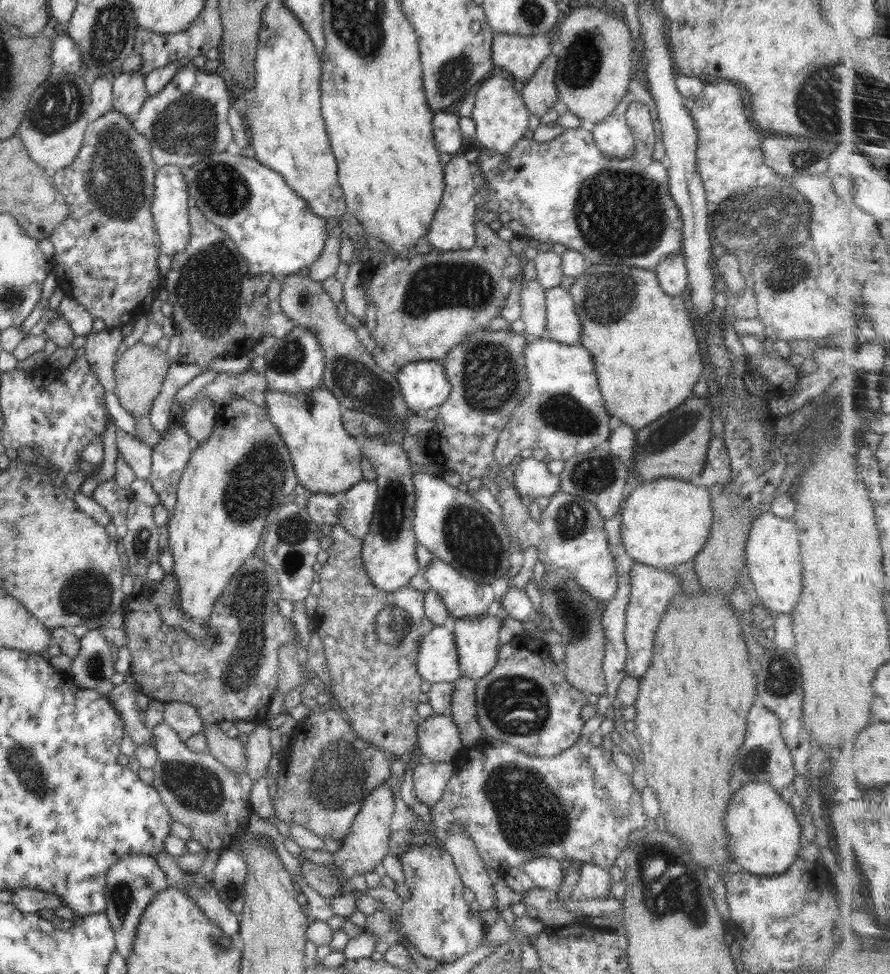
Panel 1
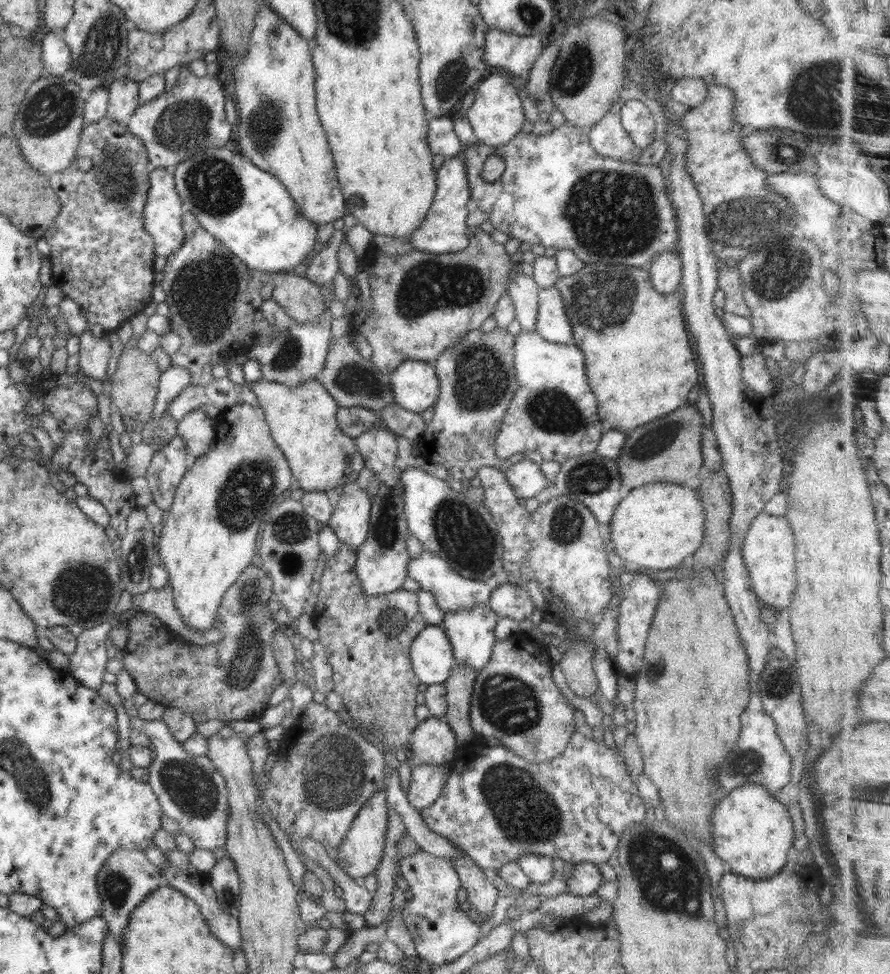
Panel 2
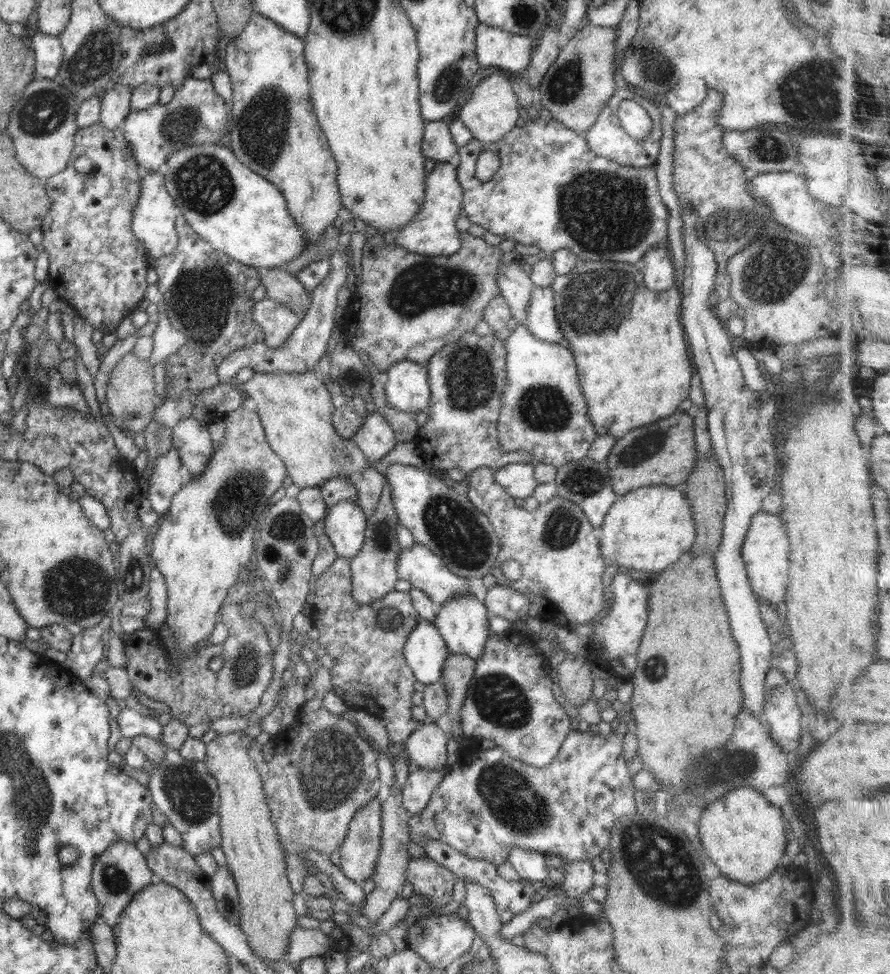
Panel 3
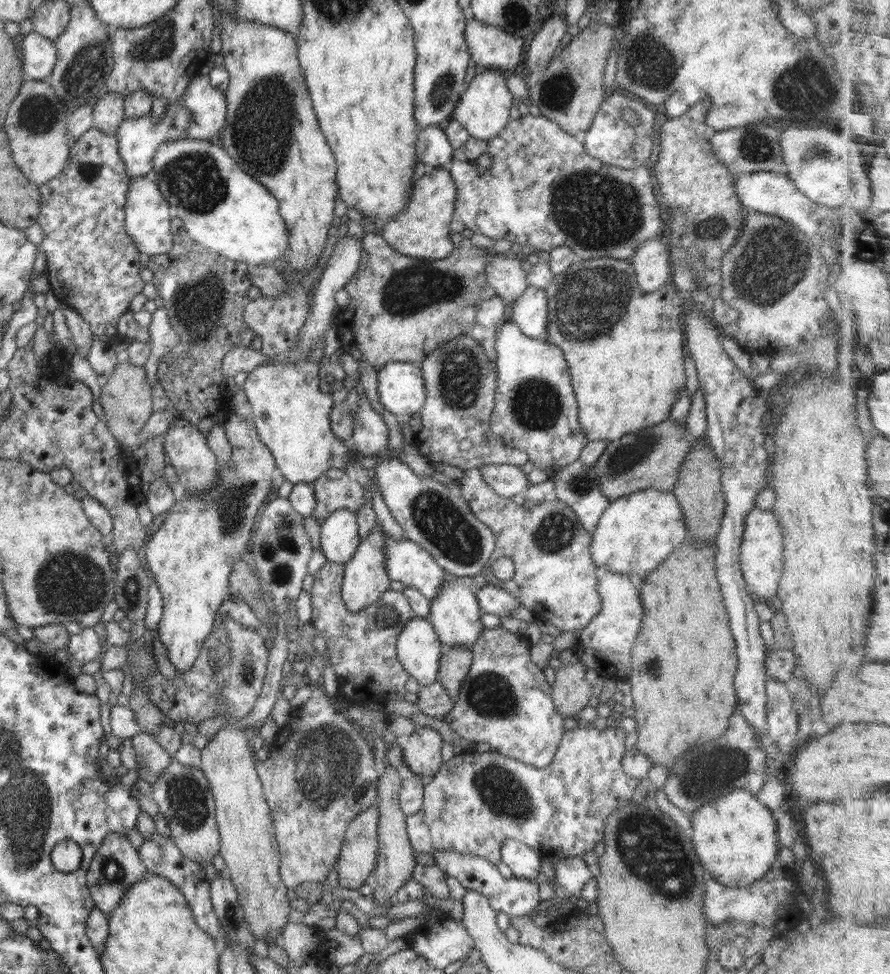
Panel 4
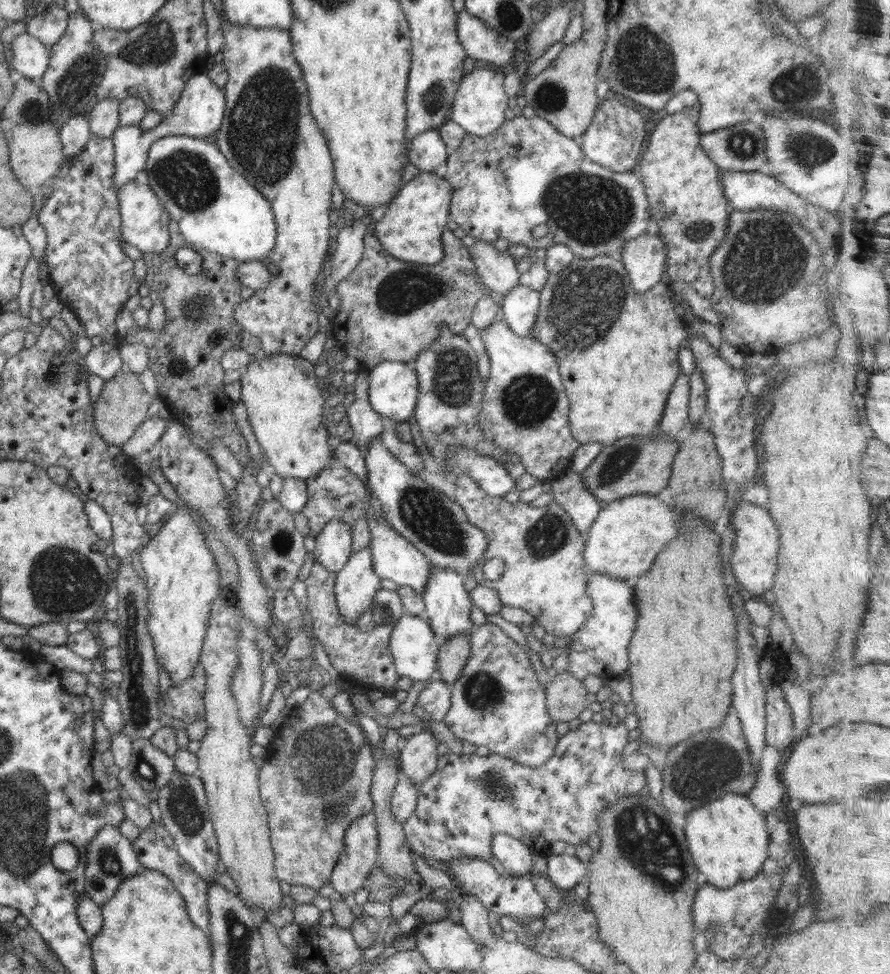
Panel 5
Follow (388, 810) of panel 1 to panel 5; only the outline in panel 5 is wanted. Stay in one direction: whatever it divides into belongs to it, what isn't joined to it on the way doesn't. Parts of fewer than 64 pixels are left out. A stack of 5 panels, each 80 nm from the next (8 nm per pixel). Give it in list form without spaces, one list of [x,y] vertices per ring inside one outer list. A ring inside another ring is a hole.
[[[372,811],[360,816],[346,830],[344,851],[329,880],[337,898],[363,888],[366,876],[378,866],[378,841],[376,818]]]

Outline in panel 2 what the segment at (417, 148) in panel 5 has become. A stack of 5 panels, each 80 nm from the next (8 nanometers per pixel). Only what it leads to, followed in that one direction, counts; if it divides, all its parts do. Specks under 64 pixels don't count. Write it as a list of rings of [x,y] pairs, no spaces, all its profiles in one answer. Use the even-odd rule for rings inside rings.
[[[455,114],[428,118],[427,143],[431,153],[445,158],[461,156],[462,146],[454,132]]]

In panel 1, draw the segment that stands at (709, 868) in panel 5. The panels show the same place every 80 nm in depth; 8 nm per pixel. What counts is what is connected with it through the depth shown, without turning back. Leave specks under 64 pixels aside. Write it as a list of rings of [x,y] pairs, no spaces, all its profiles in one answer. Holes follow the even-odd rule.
[[[747,783],[738,786],[728,804],[726,820],[728,849],[734,859],[735,870],[752,874],[780,874],[788,870],[799,857],[802,846],[802,827],[786,793],[777,792],[770,784]]]

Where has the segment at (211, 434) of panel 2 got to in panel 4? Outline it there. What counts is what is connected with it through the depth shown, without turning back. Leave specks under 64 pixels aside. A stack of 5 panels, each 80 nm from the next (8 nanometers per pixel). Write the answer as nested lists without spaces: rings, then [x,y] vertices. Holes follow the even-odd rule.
[[[178,416],[176,420],[172,420],[164,436],[164,453],[166,453],[167,464],[175,471],[177,480],[184,486],[185,494],[199,494],[217,484],[219,462],[210,450],[206,436],[193,424]]]

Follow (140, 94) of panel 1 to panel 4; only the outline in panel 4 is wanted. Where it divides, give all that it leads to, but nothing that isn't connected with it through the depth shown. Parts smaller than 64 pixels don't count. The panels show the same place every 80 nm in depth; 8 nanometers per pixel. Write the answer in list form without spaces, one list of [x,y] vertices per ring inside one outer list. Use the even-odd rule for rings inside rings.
[[[106,92],[93,109],[93,127],[104,134],[115,134],[125,119],[124,94]]]

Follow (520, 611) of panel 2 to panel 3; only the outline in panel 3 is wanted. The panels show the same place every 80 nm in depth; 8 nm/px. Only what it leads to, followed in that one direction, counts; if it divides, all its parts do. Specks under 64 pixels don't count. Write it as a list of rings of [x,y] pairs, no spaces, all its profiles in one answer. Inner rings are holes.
[[[503,585],[488,589],[484,598],[484,604],[491,616],[506,618],[510,623],[526,620],[530,603],[524,595]]]

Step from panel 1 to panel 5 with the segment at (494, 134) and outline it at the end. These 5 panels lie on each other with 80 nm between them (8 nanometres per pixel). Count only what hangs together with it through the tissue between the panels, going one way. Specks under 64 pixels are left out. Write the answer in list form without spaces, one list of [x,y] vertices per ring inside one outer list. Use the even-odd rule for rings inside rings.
[[[477,64],[471,72],[461,78],[448,120],[460,125],[466,133],[485,137],[495,133],[507,121],[504,112],[508,106],[508,95],[504,93],[505,72],[490,70],[484,64]]]

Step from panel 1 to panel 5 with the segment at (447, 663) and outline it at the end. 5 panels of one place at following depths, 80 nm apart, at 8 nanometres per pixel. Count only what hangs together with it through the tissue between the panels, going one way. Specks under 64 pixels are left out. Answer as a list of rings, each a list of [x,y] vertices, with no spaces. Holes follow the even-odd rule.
[[[404,612],[394,625],[389,642],[389,651],[399,676],[406,676],[413,681],[421,680],[425,682],[434,677],[436,675],[440,641],[425,617],[408,615]]]

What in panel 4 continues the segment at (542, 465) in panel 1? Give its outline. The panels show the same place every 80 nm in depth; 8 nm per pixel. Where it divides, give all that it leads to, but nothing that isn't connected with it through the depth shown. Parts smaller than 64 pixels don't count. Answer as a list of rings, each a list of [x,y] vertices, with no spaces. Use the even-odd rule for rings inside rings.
[[[485,464],[479,466],[478,469],[482,473],[484,482],[496,494],[506,498],[526,492],[527,488],[532,485],[521,466]]]

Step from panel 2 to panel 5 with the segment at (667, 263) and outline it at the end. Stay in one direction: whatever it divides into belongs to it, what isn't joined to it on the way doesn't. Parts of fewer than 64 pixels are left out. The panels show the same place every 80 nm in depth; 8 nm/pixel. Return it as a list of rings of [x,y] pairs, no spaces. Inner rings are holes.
[[[654,231],[626,241],[618,257],[638,293],[666,281],[666,247]]]

